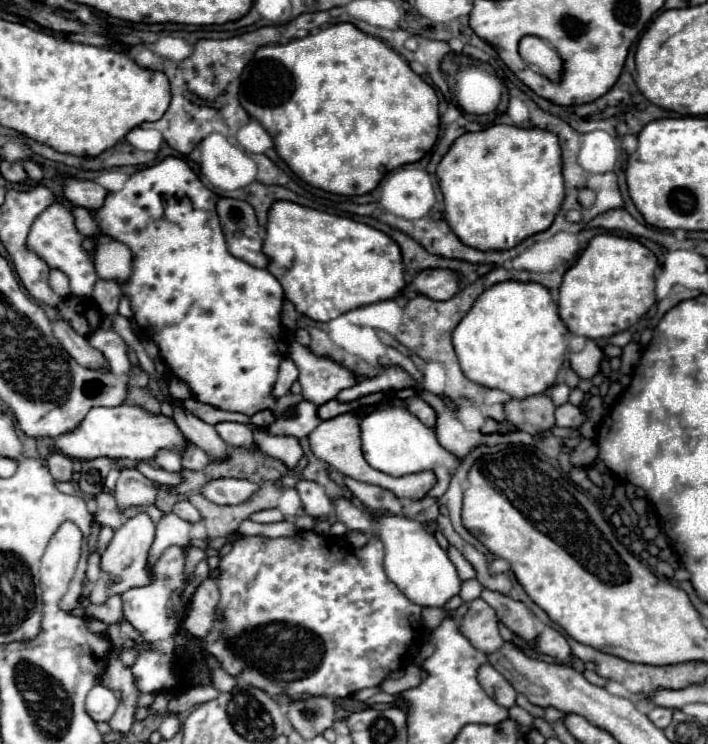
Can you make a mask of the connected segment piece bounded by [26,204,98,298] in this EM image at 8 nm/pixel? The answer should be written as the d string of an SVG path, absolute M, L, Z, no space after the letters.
M52 204L50 208L46 208L34 220L34 224L30 228L30 234L26 238L28 250L38 254L50 268L58 268L58 270L62 270L68 276L70 290L72 290L74 296L90 298L98 276L96 276L96 270L94 270L92 256L90 256L88 250L84 250L82 242L84 242L84 236L78 232L78 228L74 224L74 214L64 204Z

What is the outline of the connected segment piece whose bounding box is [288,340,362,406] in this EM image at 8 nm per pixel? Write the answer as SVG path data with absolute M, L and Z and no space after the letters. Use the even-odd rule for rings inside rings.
M296 340L290 342L288 358L298 366L298 382L302 386L304 400L314 402L316 406L334 400L340 390L350 388L362 380L346 366L334 362L332 358L310 352Z

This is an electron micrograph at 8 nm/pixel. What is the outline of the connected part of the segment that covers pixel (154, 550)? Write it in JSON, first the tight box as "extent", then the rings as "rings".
{"extent":[146,514,192,570],"rings":[[[164,514],[158,522],[156,528],[156,538],[150,546],[150,554],[148,554],[148,562],[146,562],[146,570],[154,570],[154,562],[158,562],[158,558],[162,556],[164,550],[168,550],[170,546],[180,546],[184,550],[188,550],[190,544],[190,530],[192,524],[178,518],[176,514]]]}

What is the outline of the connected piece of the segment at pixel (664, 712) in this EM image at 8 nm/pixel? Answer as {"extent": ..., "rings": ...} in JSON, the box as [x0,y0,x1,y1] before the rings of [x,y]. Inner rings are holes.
{"extent":[648,706,672,728],"rings":[[[656,706],[648,712],[648,718],[650,722],[654,722],[654,726],[658,728],[666,728],[670,722],[672,722],[672,710],[670,708],[662,708],[662,706]]]}

